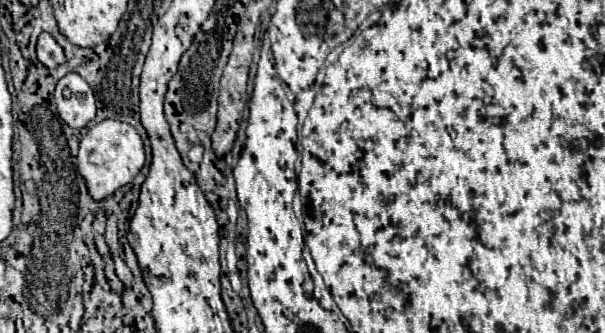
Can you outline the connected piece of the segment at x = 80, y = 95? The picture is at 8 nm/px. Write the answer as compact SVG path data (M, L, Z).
M65 74L55 86L59 118L71 128L83 128L95 118L95 96L91 86L77 74Z

